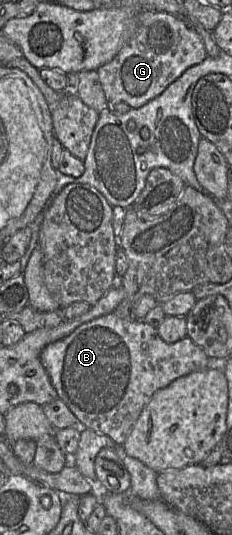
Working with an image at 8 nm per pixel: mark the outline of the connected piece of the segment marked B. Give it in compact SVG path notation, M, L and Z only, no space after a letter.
M114 312L84 323L65 338L48 344L42 350L40 359L50 377L53 387L57 391L58 399L61 399L80 421L82 425L80 428L81 432L82 430L90 429L97 433L104 434L110 437L116 445L123 445L135 423L137 422L142 410L158 390L167 387L180 377L207 369L209 362L209 357L206 355L203 349L197 346L189 337L186 336L178 342L167 344L160 338L157 329L153 328L148 323L145 323L142 320L129 322L119 318Z

